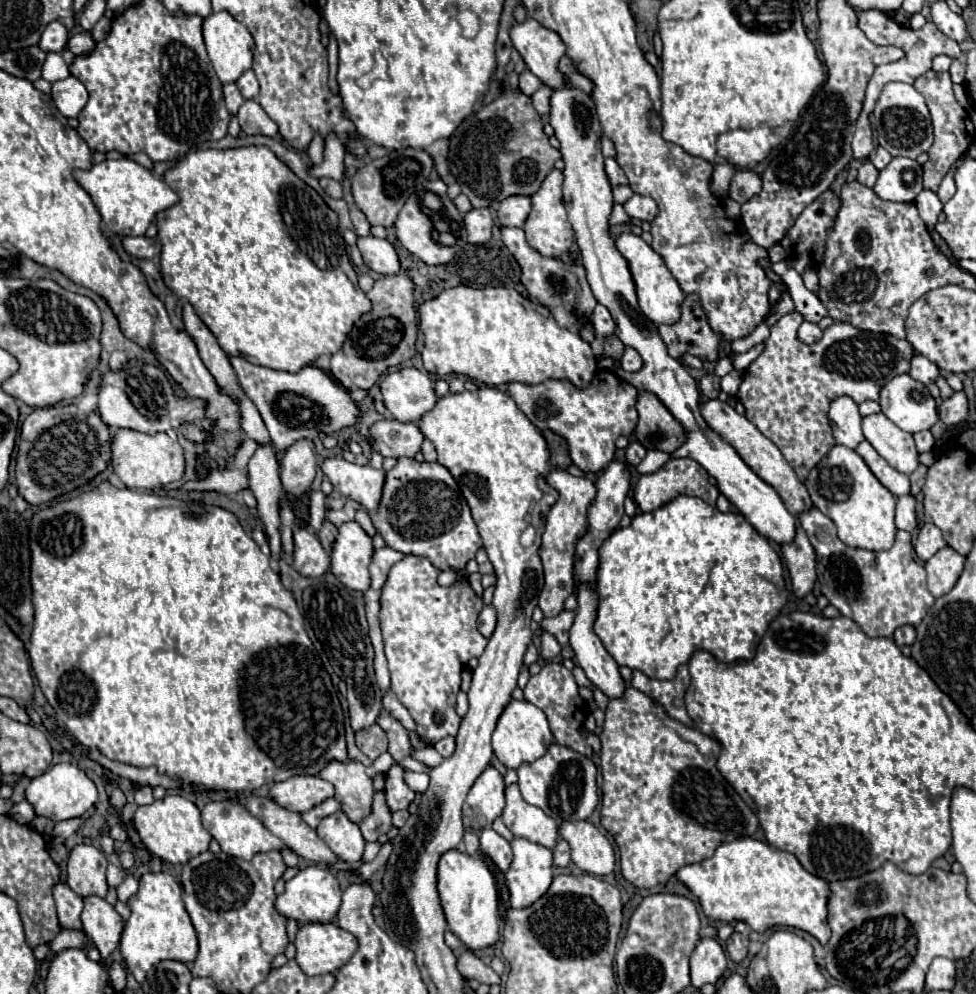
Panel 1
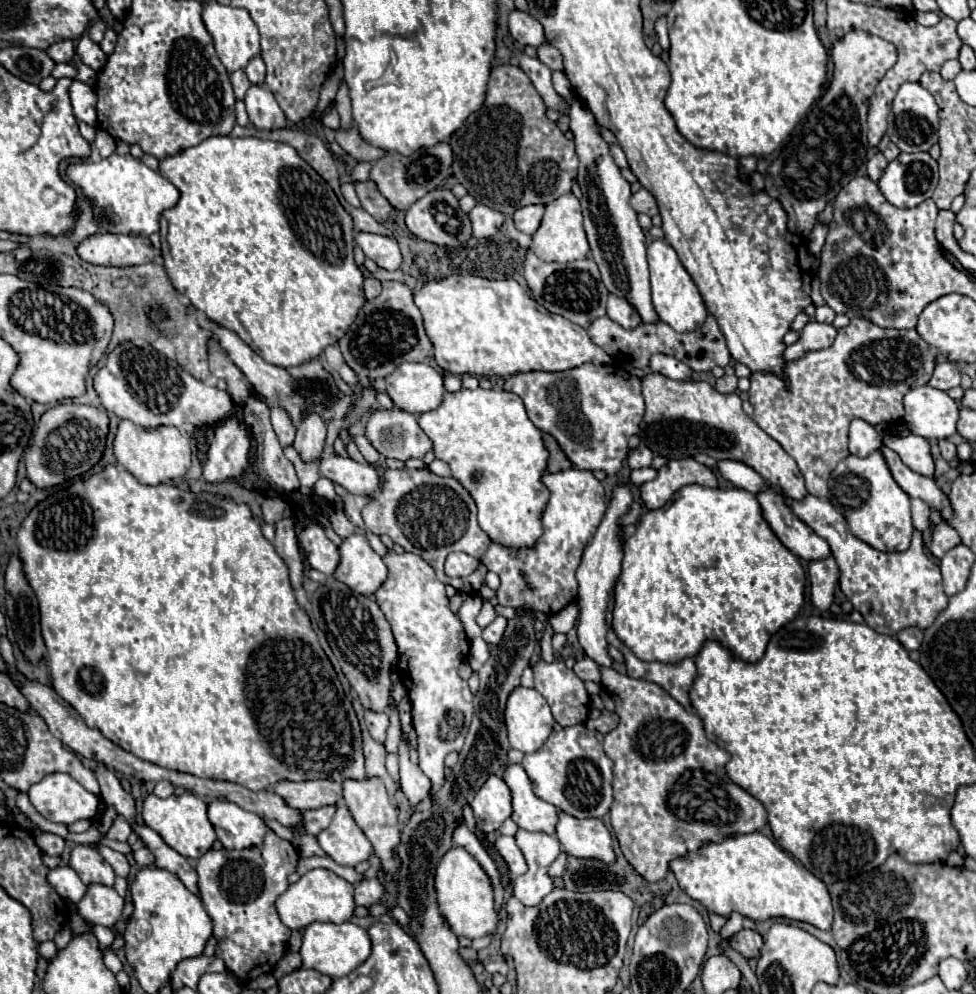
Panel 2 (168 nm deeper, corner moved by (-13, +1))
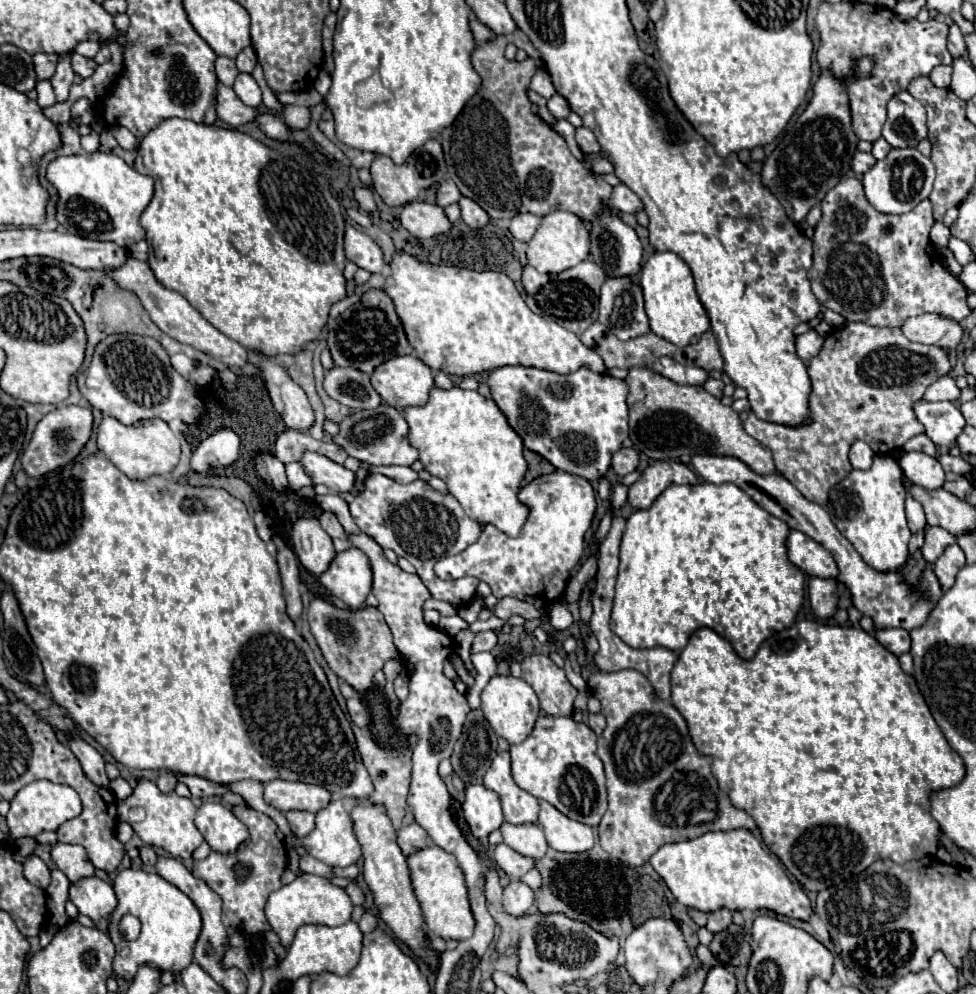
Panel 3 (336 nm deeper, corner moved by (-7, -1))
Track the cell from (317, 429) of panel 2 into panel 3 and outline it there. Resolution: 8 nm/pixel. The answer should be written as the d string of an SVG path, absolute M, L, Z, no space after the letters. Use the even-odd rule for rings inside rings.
M260 356L258 366L264 372L272 404L286 426L296 432L310 430L314 424L314 412L306 398L306 392L288 376L288 372L278 364L276 358Z

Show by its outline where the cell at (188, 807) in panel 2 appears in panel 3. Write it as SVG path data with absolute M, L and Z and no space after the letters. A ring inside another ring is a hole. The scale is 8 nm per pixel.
M138 780L132 796L118 802L118 818L128 822L146 844L164 848L174 858L192 858L192 852L204 842L204 836L194 824L194 816L196 806L190 798L182 798L176 792L164 794L150 780Z

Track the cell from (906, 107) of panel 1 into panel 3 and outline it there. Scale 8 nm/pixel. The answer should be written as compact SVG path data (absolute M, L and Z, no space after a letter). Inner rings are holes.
M898 92L888 102L888 120L882 128L884 140L892 148L916 148L928 138L926 108L910 92Z

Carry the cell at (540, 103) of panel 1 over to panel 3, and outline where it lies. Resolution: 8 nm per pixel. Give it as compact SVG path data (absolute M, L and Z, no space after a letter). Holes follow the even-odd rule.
M534 76L534 78L532 78L530 88L532 88L534 92L538 92L540 96L544 96L544 98L550 98L552 94L556 94L554 84L552 84L550 76Z

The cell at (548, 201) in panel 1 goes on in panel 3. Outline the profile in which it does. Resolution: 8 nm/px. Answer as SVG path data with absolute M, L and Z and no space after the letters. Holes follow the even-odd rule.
M554 210L548 216L544 216L540 228L536 230L526 248L528 264L532 264L538 272L548 272L548 274L558 274L562 270L568 270L578 262L586 260L588 254L590 254L590 242L584 222L576 214L564 210Z

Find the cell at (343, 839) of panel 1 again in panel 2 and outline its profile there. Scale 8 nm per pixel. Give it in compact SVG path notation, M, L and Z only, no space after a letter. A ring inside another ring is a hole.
M340 804L336 814L326 830L316 836L320 848L340 866L356 866L358 862L368 860L372 854L372 844L362 834L358 824L354 822L350 810Z

